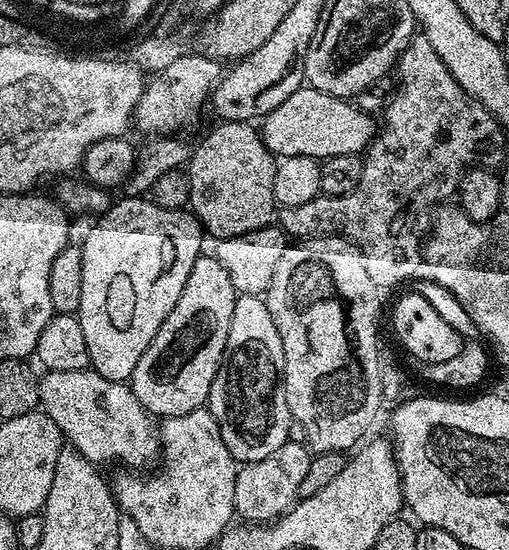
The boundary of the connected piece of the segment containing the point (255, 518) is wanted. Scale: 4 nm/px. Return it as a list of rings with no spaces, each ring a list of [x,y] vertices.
[[[286,442],[282,449],[274,449],[270,457],[262,457],[262,461],[243,464],[237,470],[234,481],[236,515],[252,525],[264,525],[273,519],[279,519],[297,502],[300,486],[310,470],[311,460],[312,455],[305,444]]]

